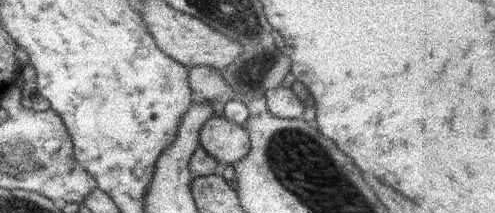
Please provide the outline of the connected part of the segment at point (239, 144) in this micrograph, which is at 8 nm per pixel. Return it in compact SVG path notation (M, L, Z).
M212 116L200 128L200 146L216 162L234 165L250 152L250 139L243 126Z

